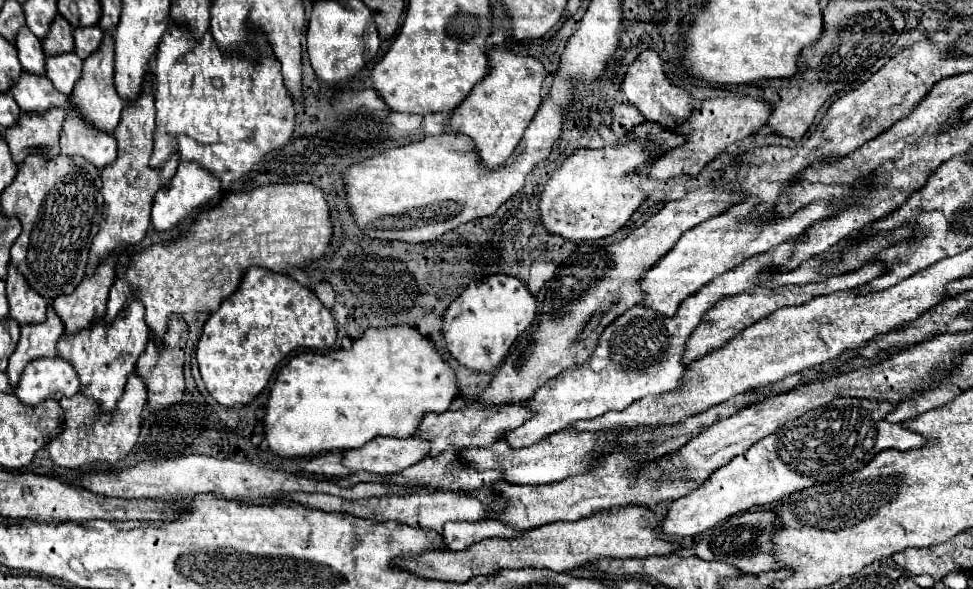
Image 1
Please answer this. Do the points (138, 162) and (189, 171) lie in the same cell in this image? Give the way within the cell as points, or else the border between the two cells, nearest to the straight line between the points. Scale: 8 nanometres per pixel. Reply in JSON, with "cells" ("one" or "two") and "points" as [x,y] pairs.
{"cells":"two","points":[[151,230],[151,214],[155,194],[170,182],[170,179],[173,178],[177,171],[180,161]]}

